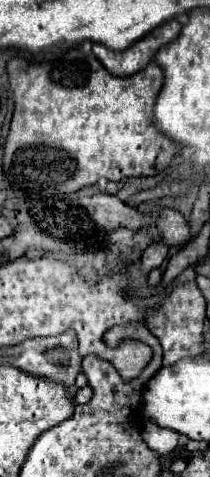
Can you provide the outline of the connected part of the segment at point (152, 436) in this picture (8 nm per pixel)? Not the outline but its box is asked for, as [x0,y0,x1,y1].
[141,422,179,456]

